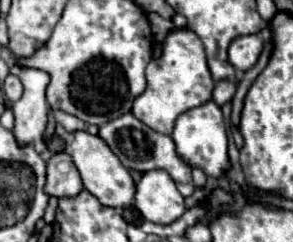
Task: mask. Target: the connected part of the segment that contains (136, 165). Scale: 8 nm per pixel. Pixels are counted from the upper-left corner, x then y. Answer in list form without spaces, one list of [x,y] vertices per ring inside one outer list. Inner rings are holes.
[[[134,114],[120,116],[116,120],[110,120],[100,128],[100,138],[110,146],[110,150],[120,158],[120,162],[128,170],[138,170],[138,172],[150,172],[150,170],[164,170],[170,174],[174,180],[178,192],[188,198],[194,192],[194,182],[192,182],[192,170],[190,166],[176,154],[174,140],[170,136],[158,134],[150,130],[146,124],[142,124]]]

